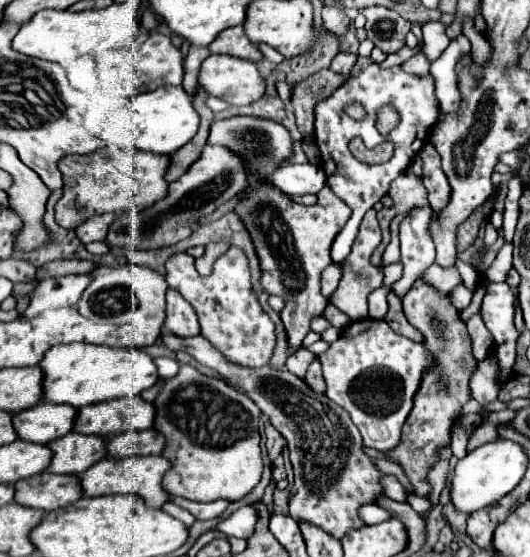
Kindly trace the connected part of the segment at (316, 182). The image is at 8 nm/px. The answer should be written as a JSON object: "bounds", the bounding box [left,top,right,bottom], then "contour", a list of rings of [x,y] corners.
{"bounds":[269,163,325,197],"contour":[[[315,163],[283,165],[269,177],[269,183],[279,187],[289,197],[319,193],[325,187],[323,169],[319,165],[315,165]]]}

